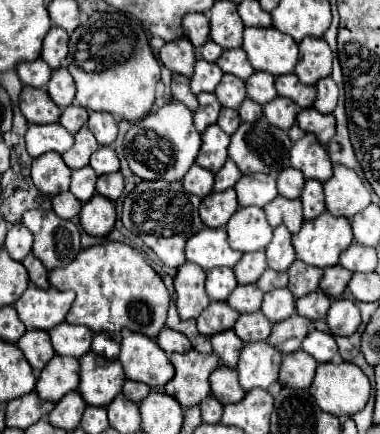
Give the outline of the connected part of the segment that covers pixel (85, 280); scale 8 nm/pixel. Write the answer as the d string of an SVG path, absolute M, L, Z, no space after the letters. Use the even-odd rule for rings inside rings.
M105 242L91 246L77 254L77 258L65 266L49 272L49 284L57 290L73 290L77 294L67 322L83 324L93 332L107 332L119 340L119 330L129 328L155 338L167 320L169 292L159 274L143 260L143 256L127 244Z

